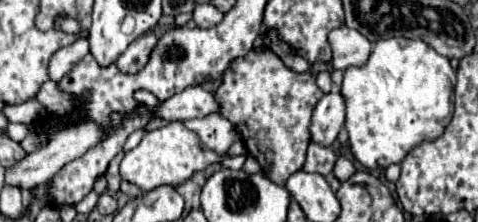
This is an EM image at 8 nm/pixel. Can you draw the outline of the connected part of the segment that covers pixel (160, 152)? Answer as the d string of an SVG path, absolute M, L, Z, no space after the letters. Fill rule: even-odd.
M173 121L167 127L145 133L141 143L133 151L125 153L121 161L121 177L127 179L129 183L135 183L141 191L147 193L161 185L179 187L187 179L191 179L195 171L203 171L205 167L223 161L225 159L219 157L215 151L201 145L199 135L195 131L187 129L181 121Z

